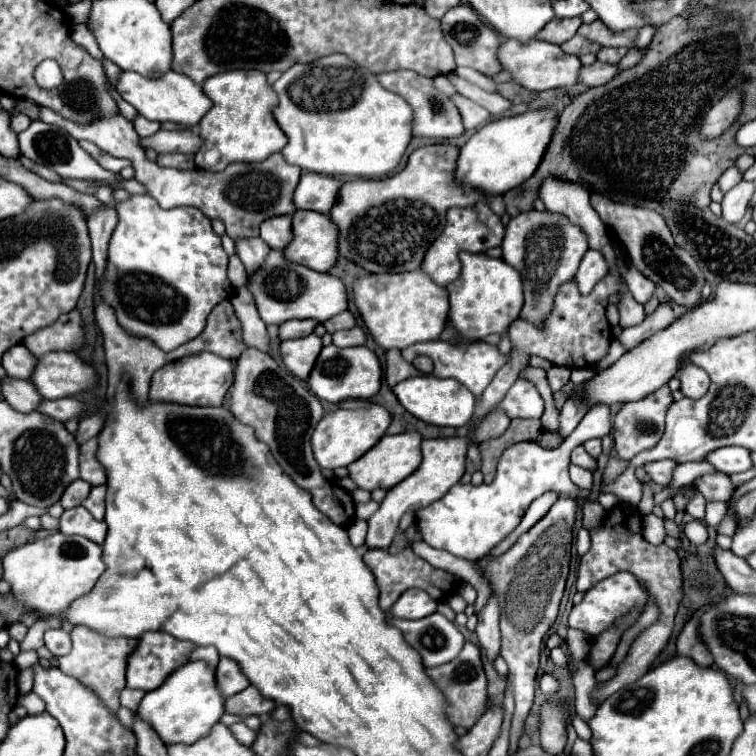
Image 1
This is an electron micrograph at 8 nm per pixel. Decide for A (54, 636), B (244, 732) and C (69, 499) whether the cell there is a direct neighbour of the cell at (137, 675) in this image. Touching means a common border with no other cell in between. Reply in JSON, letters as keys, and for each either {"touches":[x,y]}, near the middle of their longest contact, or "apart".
{"A":"apart","B":"apart","C":"apart"}

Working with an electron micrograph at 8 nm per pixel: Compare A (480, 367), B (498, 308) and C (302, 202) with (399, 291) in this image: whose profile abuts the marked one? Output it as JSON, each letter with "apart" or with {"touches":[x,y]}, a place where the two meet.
{"A":{"touches":[419,342]},"B":{"touches":[449,305]},"C":"apart"}

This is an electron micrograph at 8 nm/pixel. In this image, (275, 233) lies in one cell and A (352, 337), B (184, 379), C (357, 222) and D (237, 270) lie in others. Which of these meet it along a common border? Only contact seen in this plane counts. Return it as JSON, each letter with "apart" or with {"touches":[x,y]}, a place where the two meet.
{"A":"apart","B":"apart","C":"apart","D":"apart"}

